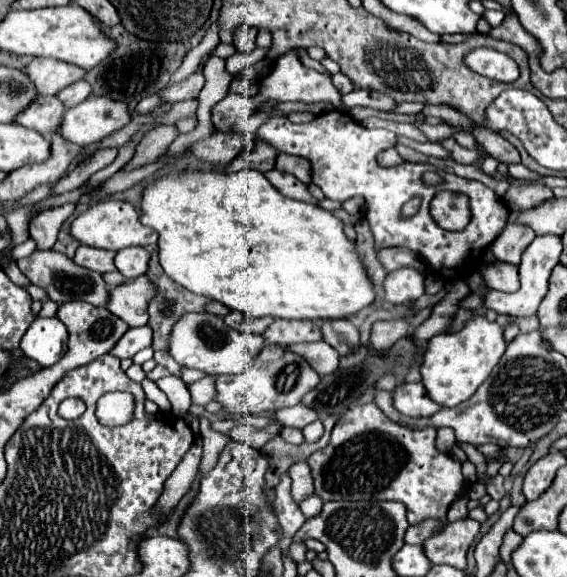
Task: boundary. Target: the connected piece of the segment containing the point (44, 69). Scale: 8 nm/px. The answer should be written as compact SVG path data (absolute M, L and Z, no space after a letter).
M36 57L26 65L26 75L34 83L38 95L56 95L62 87L68 87L74 81L80 81L86 73L84 69L58 61Z

